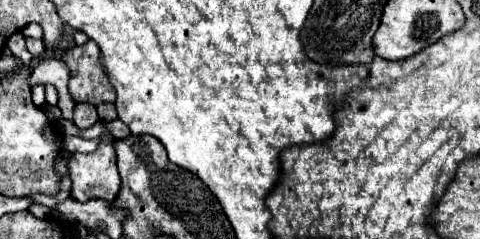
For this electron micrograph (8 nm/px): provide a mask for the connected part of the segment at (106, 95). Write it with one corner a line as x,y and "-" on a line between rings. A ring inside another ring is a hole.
88,40
84,46
76,46
68,50
62,58
70,72
70,94
76,102
90,102
100,106
104,102
116,100
116,90
110,84
108,74
102,70
100,50
96,42

